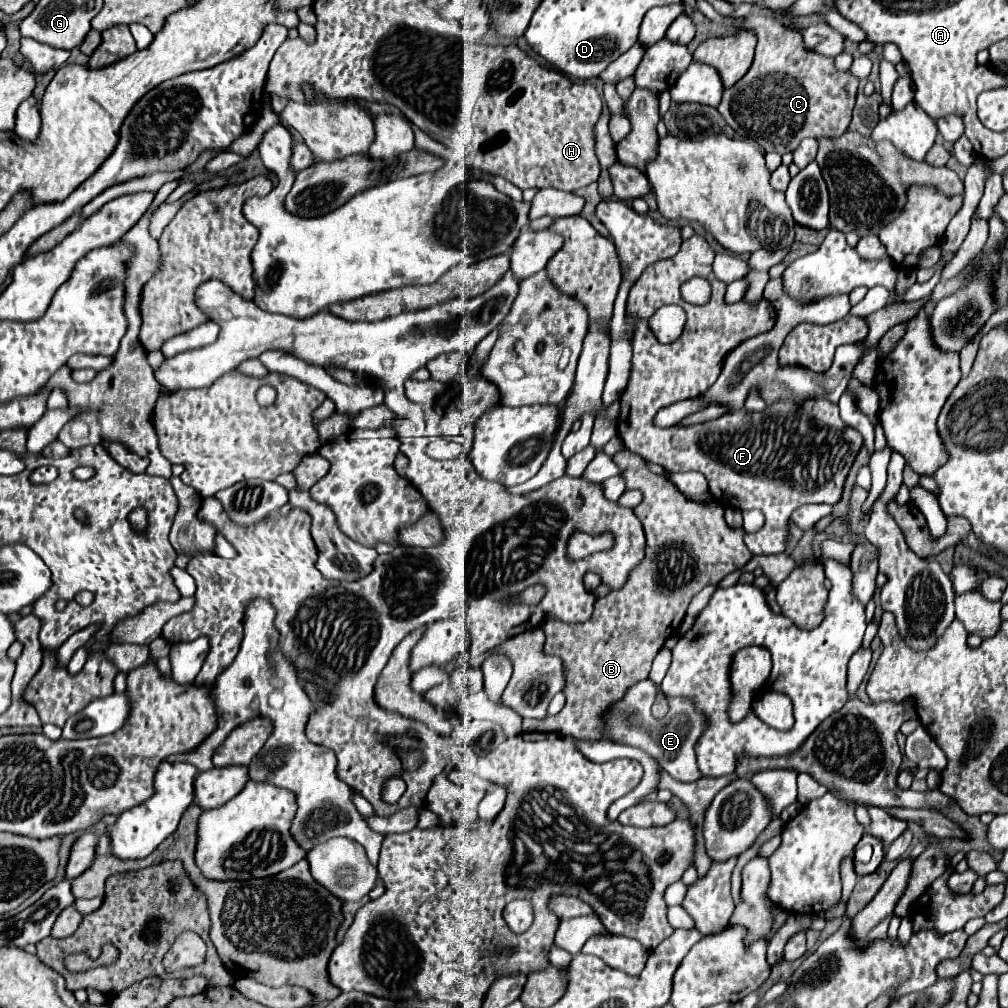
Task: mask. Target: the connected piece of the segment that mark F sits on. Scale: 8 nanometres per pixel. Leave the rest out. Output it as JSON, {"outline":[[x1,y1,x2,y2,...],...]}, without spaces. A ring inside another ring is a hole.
{"outline":[[694,234,692,238,684,240,676,256,650,264,650,268,646,268,646,272,642,272,642,276,630,288,626,316,636,320,632,334,632,368,630,380,620,396,616,428,620,438,626,440,626,448,640,454,644,460,660,464,668,472,702,472,716,502,738,510,762,510,766,518,764,526,757,533,746,533,744,542,756,556,780,554,786,550,790,538,788,522,796,508,804,504,834,505,840,502,844,480,856,460,856,454,864,446,864,438,858,430,842,422,836,404,830,404,822,398,810,398,802,404,776,402,762,412,746,412,742,408,716,420,692,426,658,428,654,424,654,416,660,408,706,392,720,376,726,352,732,352,750,336,768,332,776,322,774,308,766,298,760,298,754,304,744,300,726,304,724,292,728,284,714,276,712,260,714,250,706,238],[694,276,702,276,712,284,712,300,704,306,688,304,680,294,680,286],[664,304,678,304,688,316,682,336,670,346,660,344,648,328,650,314],[788,428,802,428,804,440,810,444,806,444,804,450,794,450,790,442,782,442,786,440],[814,434,820,434,820,442,812,440],[794,454,806,454,806,478,794,472],[810,456,816,456,816,460,822,462,822,482,818,482,808,470]]}

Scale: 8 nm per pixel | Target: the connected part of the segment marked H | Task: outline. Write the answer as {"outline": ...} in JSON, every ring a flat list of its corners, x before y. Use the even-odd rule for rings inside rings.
{"outline":[[458,42,458,128,454,128,454,136,446,140,446,148,468,166,472,162,468,154,472,154,472,168,498,174,522,190,552,186,574,192,584,188,600,176,600,164,594,154,594,126,600,112,602,98,590,82,574,80,540,66,516,44,490,46]]}

